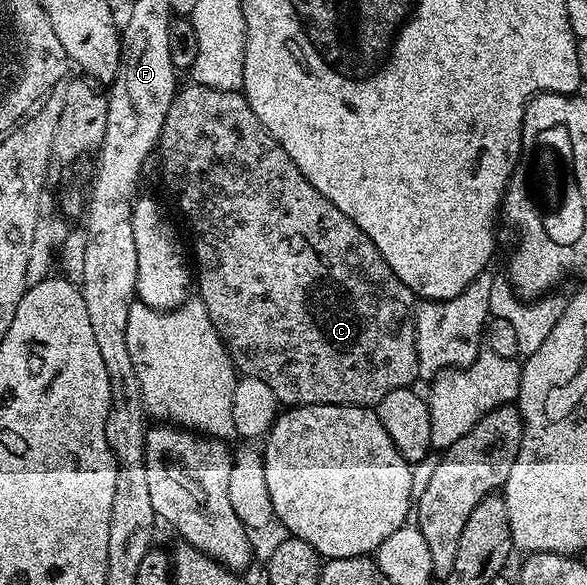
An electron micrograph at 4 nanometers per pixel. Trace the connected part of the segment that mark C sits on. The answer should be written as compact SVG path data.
M187 84L187 89L179 88L172 99L172 105L164 119L162 136L158 140L157 152L162 152L162 181L168 192L174 196L180 212L186 216L186 225L190 228L190 241L194 244L192 261L196 266L196 293L207 309L208 318L226 345L234 368L243 377L255 377L272 389L276 399L286 407L296 405L364 405L377 406L388 391L413 386L414 377L419 376L416 339L414 338L414 311L416 294L407 287L388 267L378 248L292 163L288 151L272 139L272 135L256 119L256 111L246 102L245 96L238 91L213 89L207 85Z

